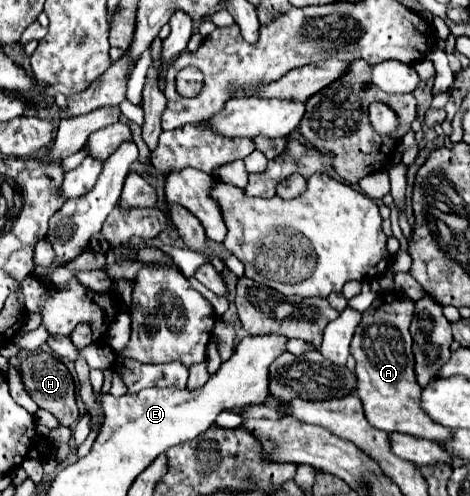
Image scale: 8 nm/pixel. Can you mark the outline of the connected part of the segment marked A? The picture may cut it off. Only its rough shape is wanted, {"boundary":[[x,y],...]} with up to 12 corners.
{"boundary":[[379,293],[351,341],[367,421],[447,441],[419,407],[413,301]]}

